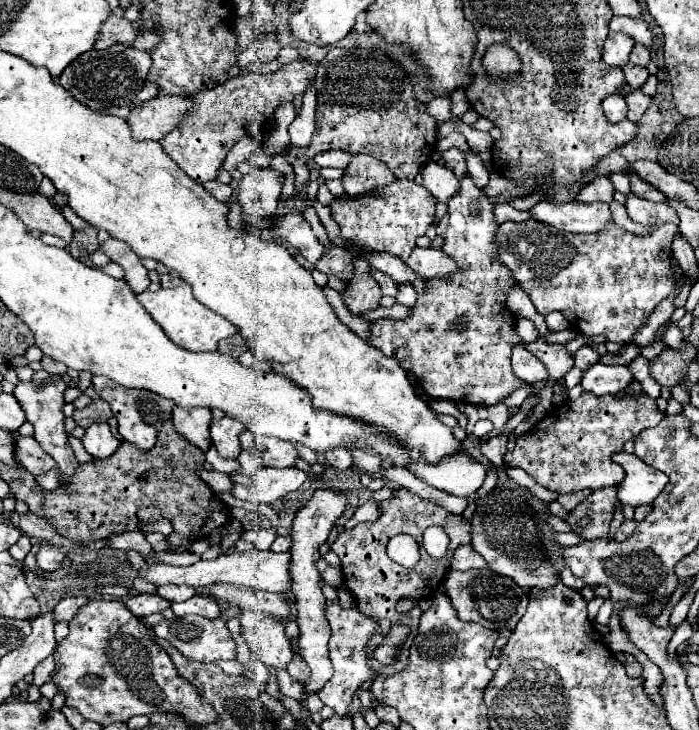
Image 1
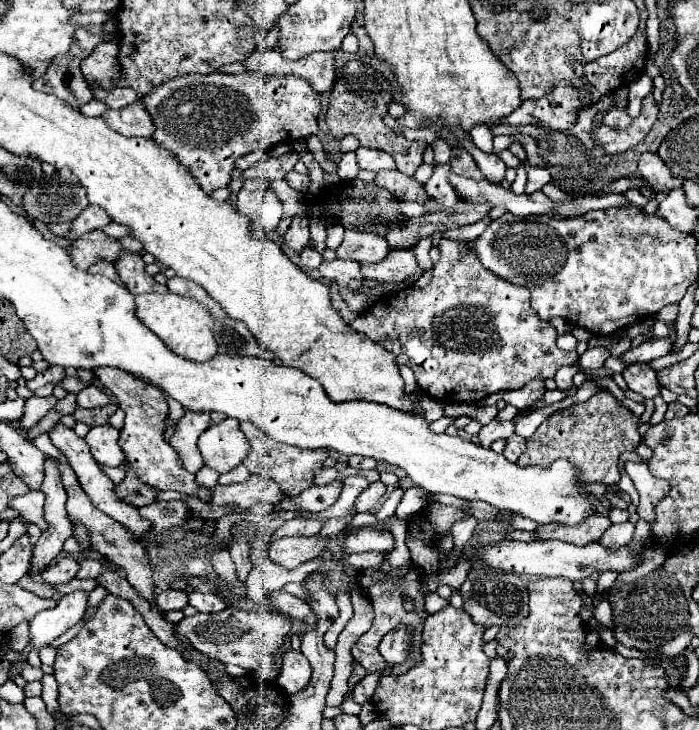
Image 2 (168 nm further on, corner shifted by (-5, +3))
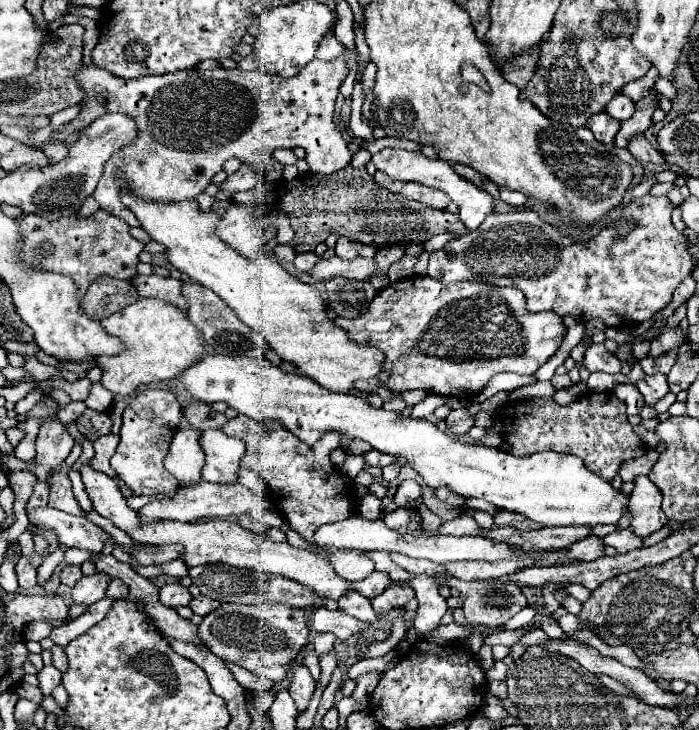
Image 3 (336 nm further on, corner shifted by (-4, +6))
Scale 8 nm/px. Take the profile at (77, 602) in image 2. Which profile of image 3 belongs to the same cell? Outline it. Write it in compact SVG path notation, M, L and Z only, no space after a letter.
M94 573L94 575L82 577L82 579L74 585L74 589L72 589L72 601L74 601L74 603L92 605L92 603L104 599L110 581L112 581L112 577L106 575L106 573Z

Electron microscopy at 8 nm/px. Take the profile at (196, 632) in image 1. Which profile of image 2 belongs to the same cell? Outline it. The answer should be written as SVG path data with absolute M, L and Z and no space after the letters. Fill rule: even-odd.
M225 608L219 614L203 614L197 612L189 618L183 618L175 624L175 632L179 636L185 636L193 650L215 658L223 664L235 664L245 670L257 670L259 660L263 656L275 656L277 648L285 642L285 636L291 632L289 618L279 616L277 612L271 614L255 614L255 612L243 612L237 608ZM265 636L265 642L261 638Z

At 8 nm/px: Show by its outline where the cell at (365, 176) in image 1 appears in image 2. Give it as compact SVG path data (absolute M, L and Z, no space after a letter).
M385 170L377 172L375 184L381 188L387 188L397 200L413 200L413 202L427 200L427 192L421 190L421 184L415 178L405 176L397 170L393 170L393 172L395 172L393 176L385 176Z

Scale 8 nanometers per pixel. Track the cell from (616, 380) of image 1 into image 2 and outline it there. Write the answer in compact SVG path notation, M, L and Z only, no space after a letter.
M629 364L621 374L633 392L639 392L645 398L655 398L659 394L659 382L649 364Z

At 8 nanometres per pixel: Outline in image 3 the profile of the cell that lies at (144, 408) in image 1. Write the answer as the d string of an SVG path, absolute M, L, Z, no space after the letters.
M148 389L138 393L132 403L124 409L124 421L120 429L120 445L110 461L112 469L120 477L120 481L132 491L140 495L156 495L156 493L174 493L178 489L178 481L166 473L162 461L168 453L168 445L178 429L182 419L180 403L170 391Z

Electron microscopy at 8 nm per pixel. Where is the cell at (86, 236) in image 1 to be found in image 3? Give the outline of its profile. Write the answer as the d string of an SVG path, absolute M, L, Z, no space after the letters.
M104 277L90 285L81 310L92 319L101 321L132 305L134 301L138 301L138 293L130 281L116 281L112 277Z

